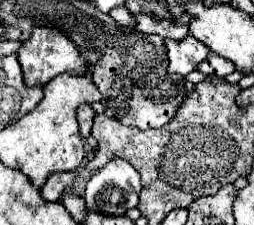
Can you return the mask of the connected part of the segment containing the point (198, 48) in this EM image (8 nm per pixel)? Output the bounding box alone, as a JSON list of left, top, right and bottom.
[166,36,210,76]

